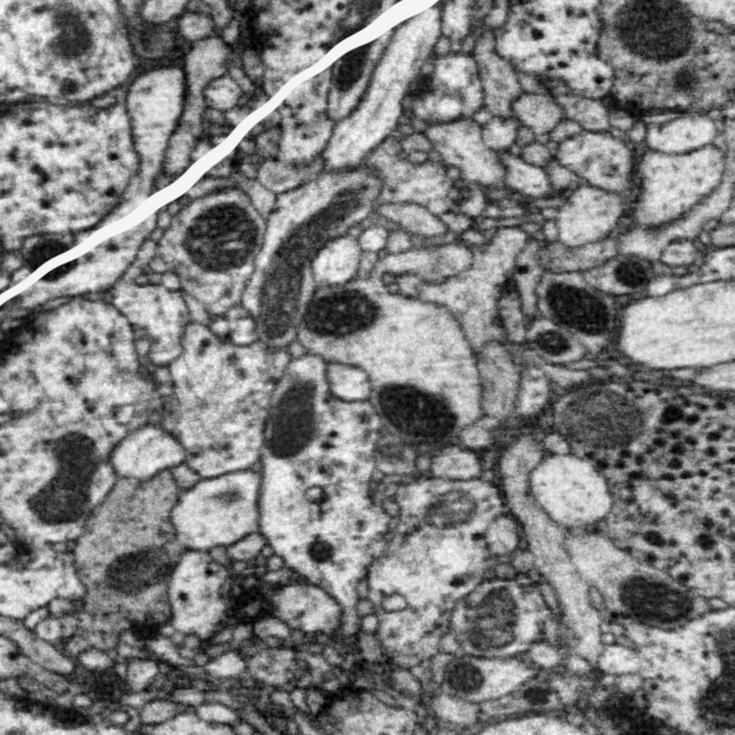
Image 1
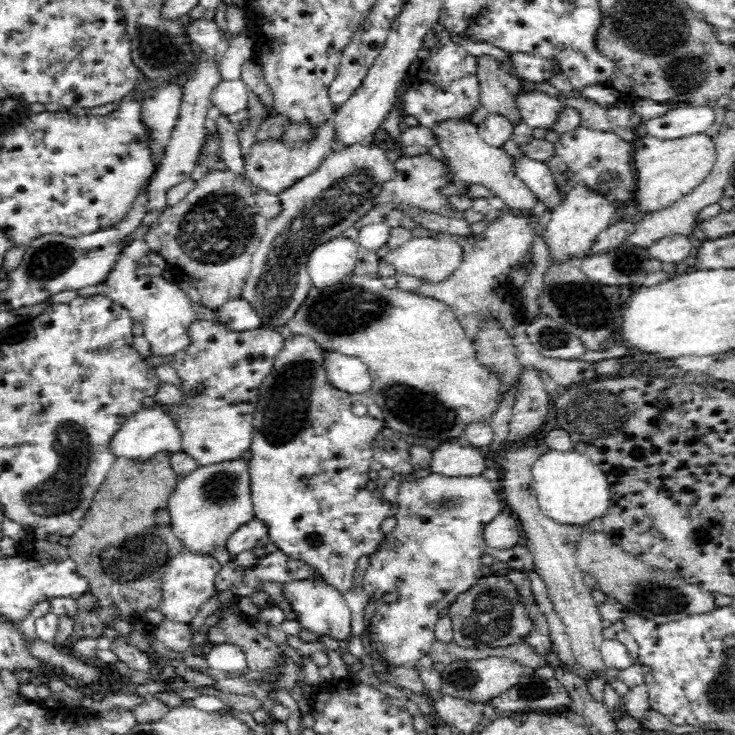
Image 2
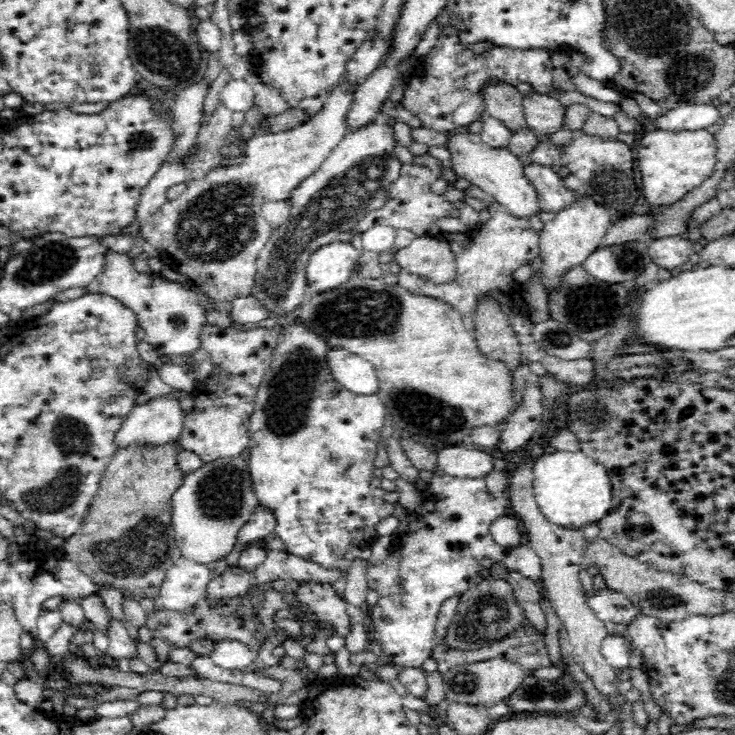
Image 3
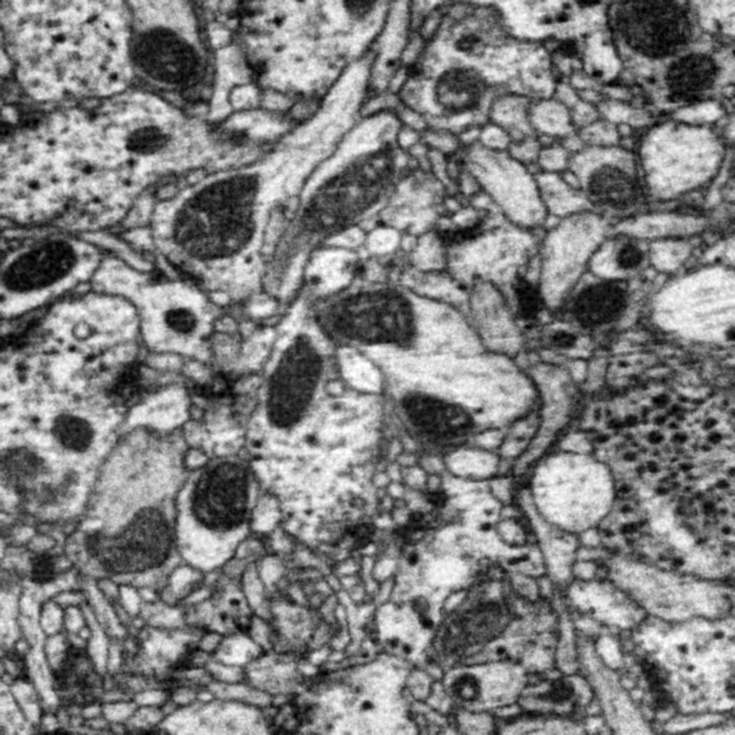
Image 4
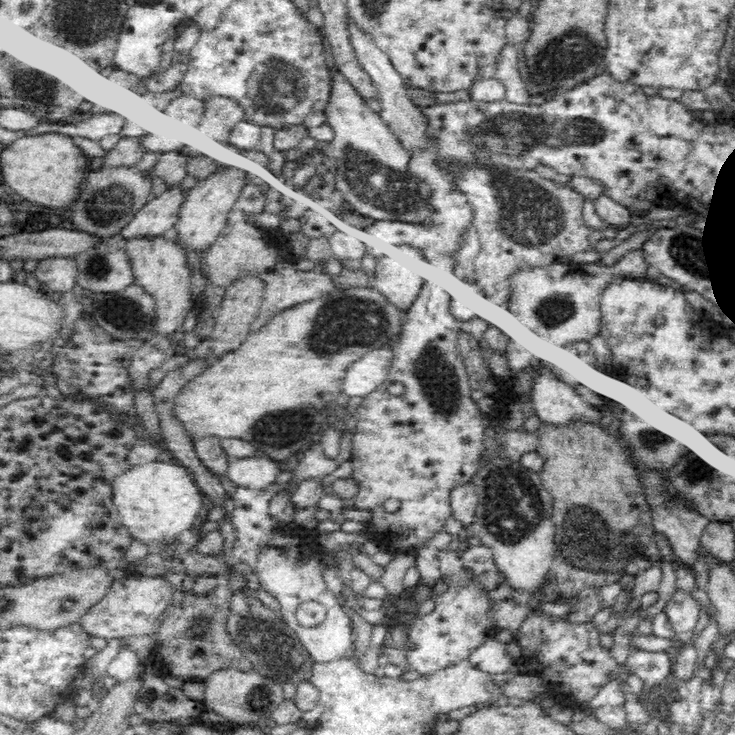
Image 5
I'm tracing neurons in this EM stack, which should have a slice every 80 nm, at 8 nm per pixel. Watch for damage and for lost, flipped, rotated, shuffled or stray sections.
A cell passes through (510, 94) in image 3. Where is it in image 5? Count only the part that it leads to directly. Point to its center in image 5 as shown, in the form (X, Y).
(221, 114)

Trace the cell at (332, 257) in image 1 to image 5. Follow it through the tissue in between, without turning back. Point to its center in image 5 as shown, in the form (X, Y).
(398, 278)

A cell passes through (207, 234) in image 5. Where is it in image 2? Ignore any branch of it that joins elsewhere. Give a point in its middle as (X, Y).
(473, 162)

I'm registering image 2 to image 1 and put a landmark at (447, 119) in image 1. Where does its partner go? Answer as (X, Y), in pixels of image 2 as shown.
(441, 111)

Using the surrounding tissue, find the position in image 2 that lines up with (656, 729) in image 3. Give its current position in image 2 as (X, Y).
(656, 729)

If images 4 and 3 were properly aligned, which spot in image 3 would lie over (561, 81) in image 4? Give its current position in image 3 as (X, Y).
(561, 81)

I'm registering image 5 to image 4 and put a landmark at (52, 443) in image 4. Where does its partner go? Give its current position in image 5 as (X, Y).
(678, 450)

